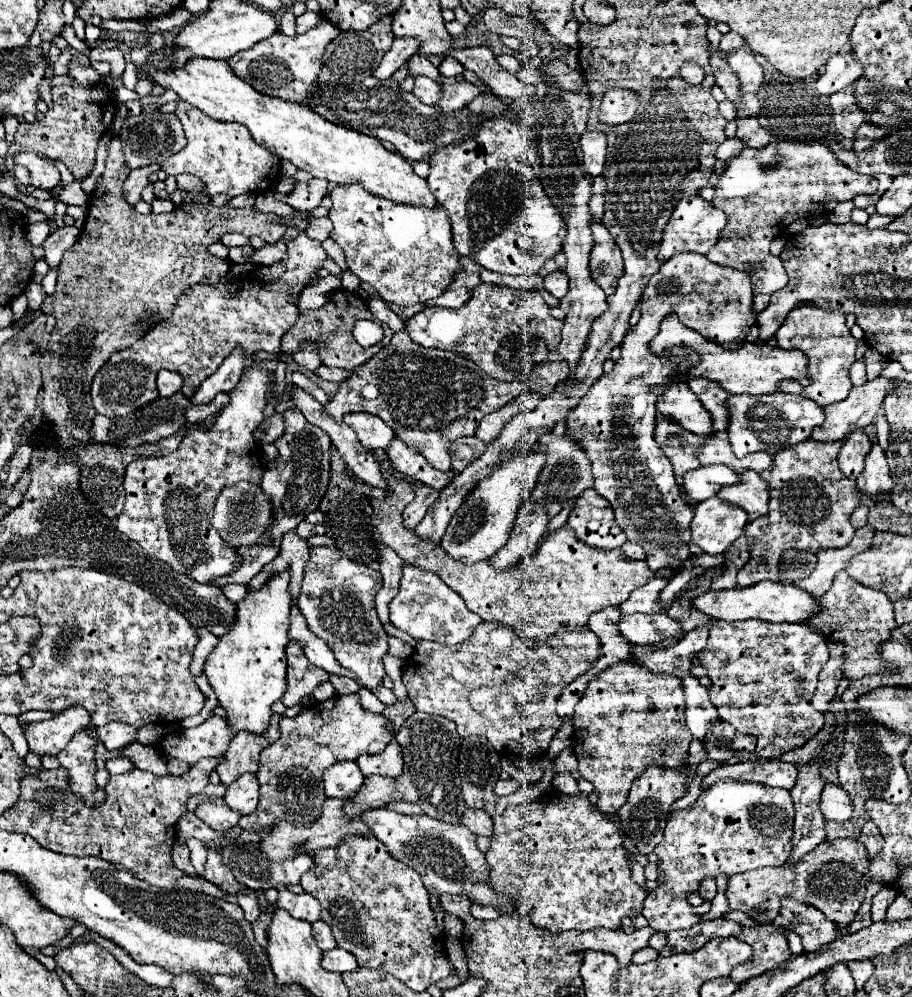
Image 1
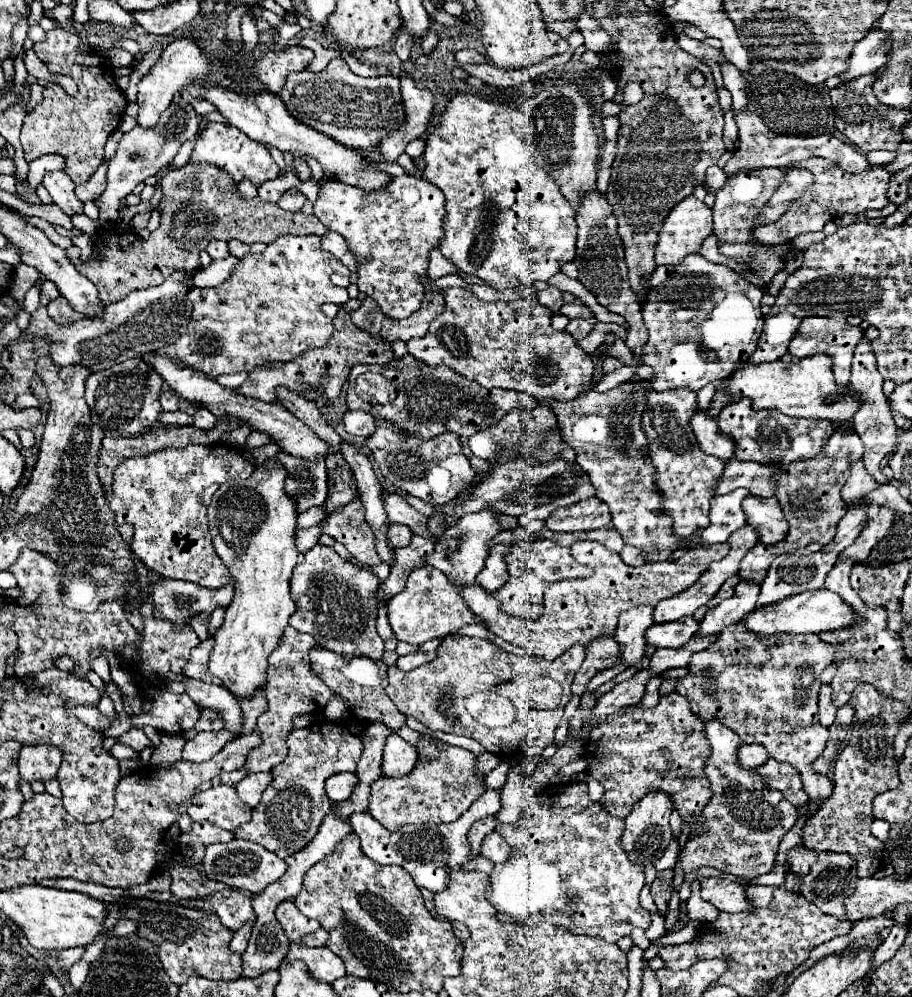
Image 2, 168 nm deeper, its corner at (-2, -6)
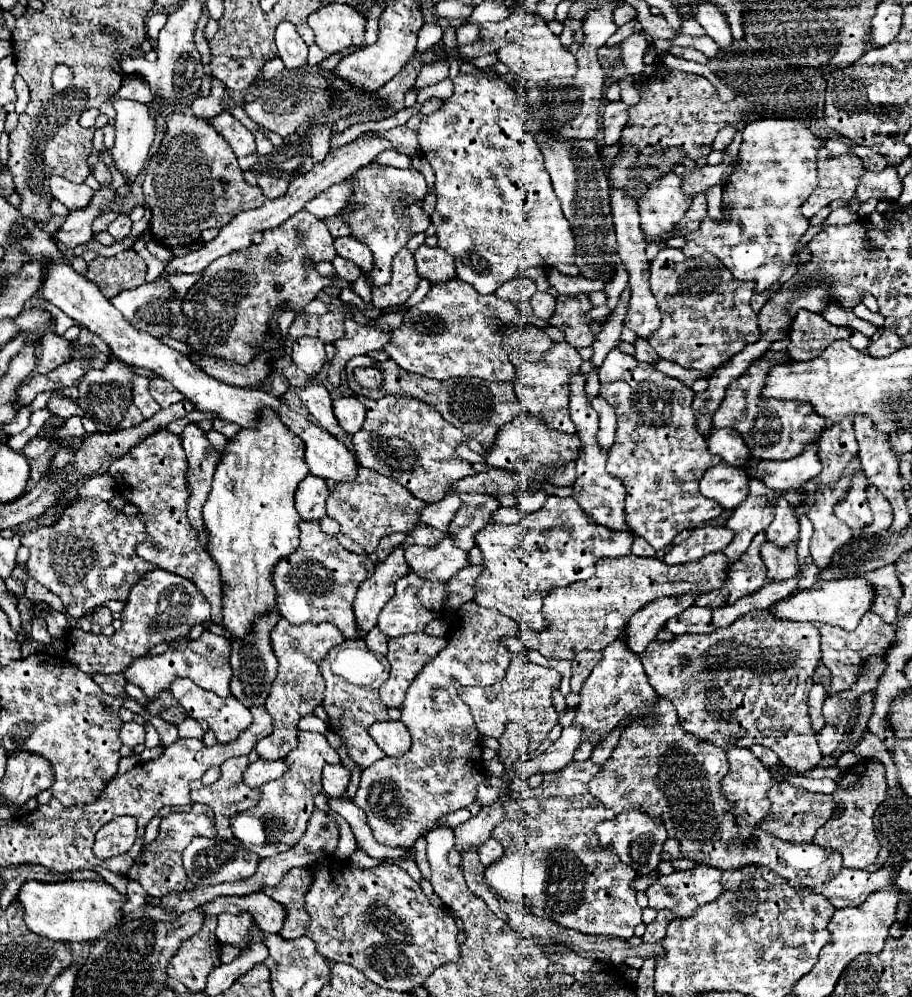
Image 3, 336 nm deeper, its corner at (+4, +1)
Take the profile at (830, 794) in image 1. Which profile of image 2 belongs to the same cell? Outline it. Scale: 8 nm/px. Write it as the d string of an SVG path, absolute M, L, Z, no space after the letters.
M741 622L727 626L719 638L703 652L695 652L687 666L689 676L679 682L677 692L687 696L691 710L703 718L719 718L727 728L731 728L741 742L761 744L767 748L769 756L791 764L803 780L803 788L811 802L823 804L833 796L833 784L827 776L817 776L811 768L815 758L825 750L829 730L821 726L817 718L817 692L821 688L821 672L833 662L835 648L819 640L817 634L751 634L743 630Z

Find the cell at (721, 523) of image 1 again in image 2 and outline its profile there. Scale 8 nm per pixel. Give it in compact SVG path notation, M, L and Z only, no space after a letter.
M735 490L725 496L711 498L711 524L707 528L697 530L689 540L693 546L707 546L717 542L727 542L729 534L743 528L745 514L741 510L741 502L747 496L747 490Z

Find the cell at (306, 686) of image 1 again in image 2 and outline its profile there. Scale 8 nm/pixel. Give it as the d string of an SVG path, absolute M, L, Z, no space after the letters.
M287 626L275 654L271 654L271 666L267 672L267 690L265 690L269 710L257 718L255 732L261 736L261 744L249 752L247 762L243 766L249 774L269 772L271 766L283 762L287 756L287 734L293 730L291 718L297 714L307 714L315 712L317 708L323 708L333 696L333 690L311 672L311 664L307 658L311 646L317 646L317 642L309 634L297 632L291 626Z

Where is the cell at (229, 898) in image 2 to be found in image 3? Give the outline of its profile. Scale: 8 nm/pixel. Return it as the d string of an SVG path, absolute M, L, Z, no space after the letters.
M219 915L219 925L215 935L221 945L247 949L251 943L251 937L249 937L251 925L253 925L253 919L249 919L249 915Z

